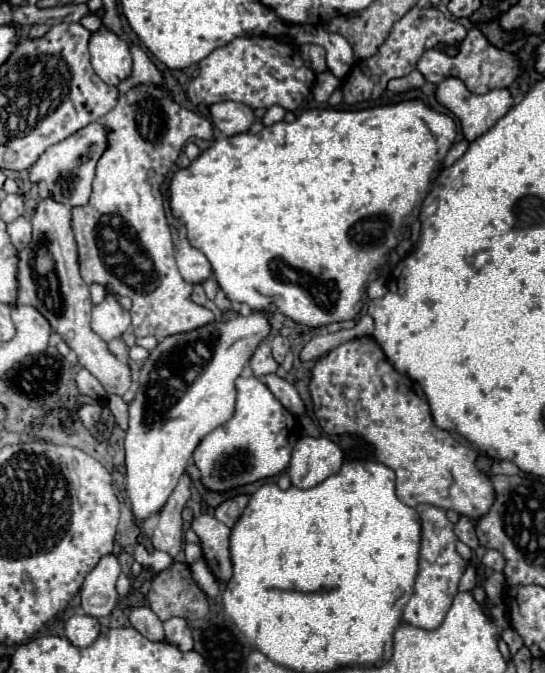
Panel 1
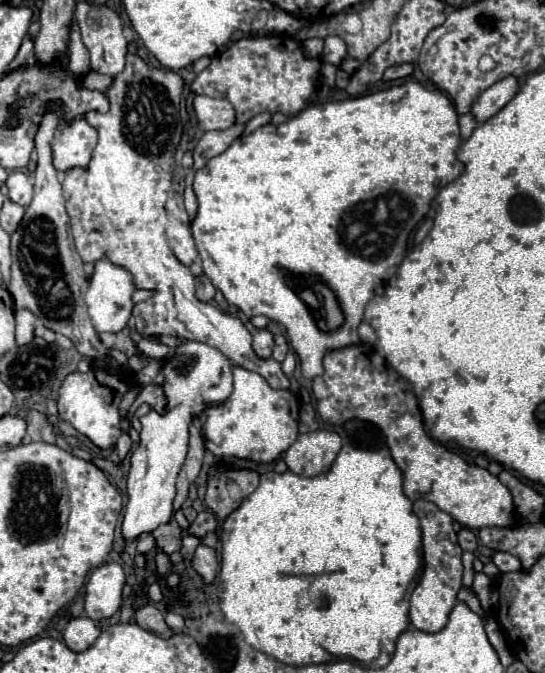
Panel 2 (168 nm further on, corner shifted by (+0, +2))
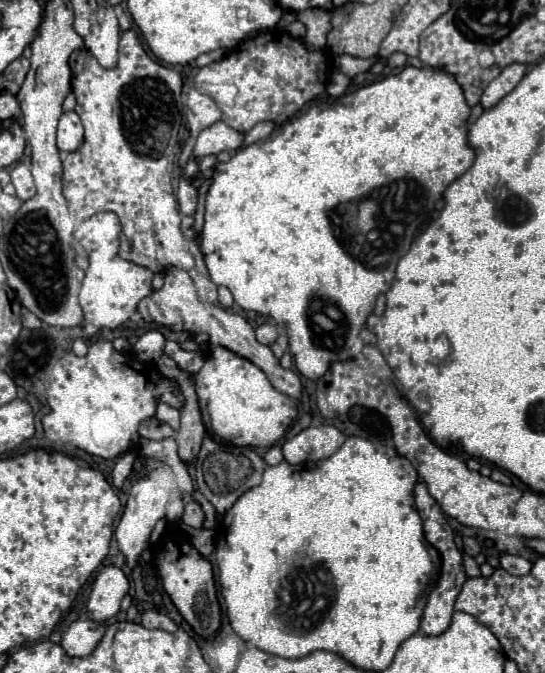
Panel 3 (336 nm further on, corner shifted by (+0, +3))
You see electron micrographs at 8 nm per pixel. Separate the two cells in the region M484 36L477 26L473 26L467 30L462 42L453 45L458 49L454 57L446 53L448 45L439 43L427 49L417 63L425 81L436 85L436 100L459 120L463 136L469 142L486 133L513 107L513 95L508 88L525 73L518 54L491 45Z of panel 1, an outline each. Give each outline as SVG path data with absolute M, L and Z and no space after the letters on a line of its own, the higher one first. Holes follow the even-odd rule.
M477 26L468 29L462 42L453 45L453 48L458 49L458 53L454 57L446 53L446 49L449 49L448 45L436 44L432 49L427 49L420 57L417 63L418 71L422 73L426 82L429 81L436 86L448 77L457 78L462 81L463 85L466 85L468 91L474 94L485 94L492 89L511 87L512 83L525 73L525 69L520 63L520 57L516 53L509 53L506 49L491 45L484 36Z
M448 77L436 87L436 100L445 107L448 113L459 120L463 136L469 142L480 137L482 133L486 133L486 130L494 126L495 122L504 117L513 107L513 95L508 88L492 89L485 94L474 94L466 89L466 85L463 85L462 81L454 77Z

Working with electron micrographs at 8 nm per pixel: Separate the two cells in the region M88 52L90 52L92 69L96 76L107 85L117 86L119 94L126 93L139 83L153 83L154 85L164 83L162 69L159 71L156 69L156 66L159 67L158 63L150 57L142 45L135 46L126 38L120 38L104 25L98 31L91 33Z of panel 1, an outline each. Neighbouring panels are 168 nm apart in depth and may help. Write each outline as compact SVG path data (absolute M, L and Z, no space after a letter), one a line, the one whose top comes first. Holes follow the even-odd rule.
M104 25L91 33L88 52L92 69L107 85L117 86L130 75L133 59L129 44Z
M130 43L131 56L133 59L133 67L130 75L126 77L120 84L117 85L119 94L124 94L135 85L139 83L153 83L154 85L160 85L164 83L162 69L158 71L156 66L158 63L150 57L150 54L146 52L146 49L142 45L135 46Z

